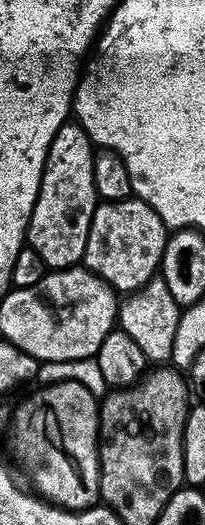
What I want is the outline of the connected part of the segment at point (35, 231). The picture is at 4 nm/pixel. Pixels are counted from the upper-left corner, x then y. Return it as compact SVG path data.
M67 122L51 142L41 179L39 198L31 210L27 244L43 258L46 269L76 268L84 261L91 218L99 203L95 186L95 146L81 125Z

